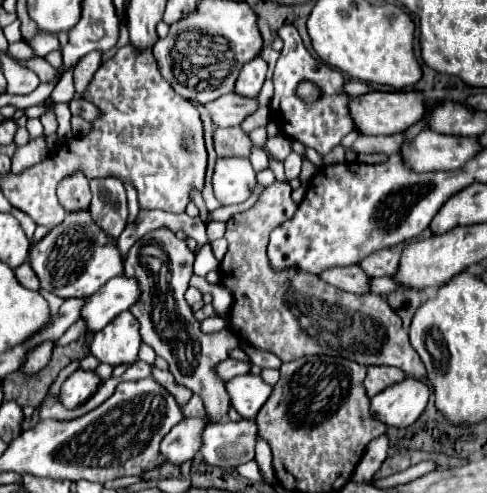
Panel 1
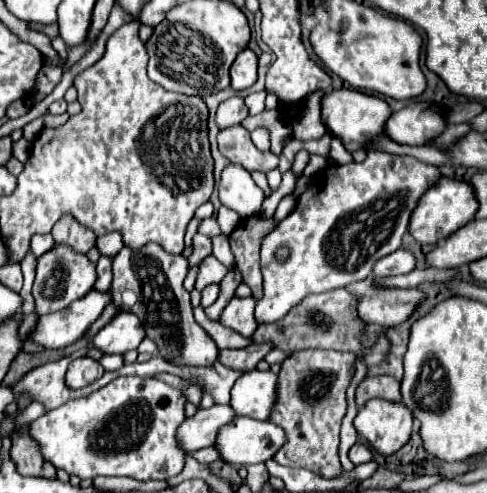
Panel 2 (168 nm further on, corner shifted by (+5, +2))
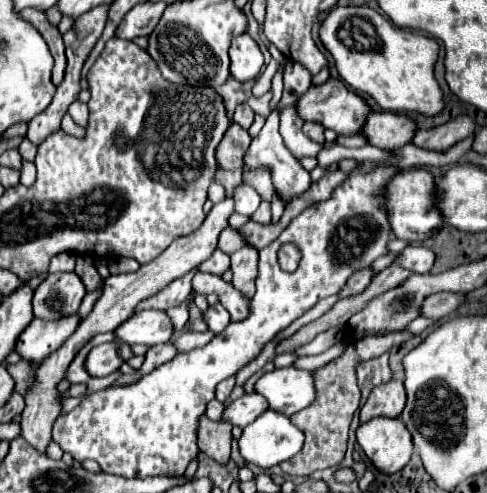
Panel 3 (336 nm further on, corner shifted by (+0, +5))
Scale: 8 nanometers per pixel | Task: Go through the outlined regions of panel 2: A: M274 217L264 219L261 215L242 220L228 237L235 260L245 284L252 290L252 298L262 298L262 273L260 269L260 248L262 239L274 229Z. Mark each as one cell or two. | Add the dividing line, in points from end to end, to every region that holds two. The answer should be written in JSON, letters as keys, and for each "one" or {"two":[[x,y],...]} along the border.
{"A":"one"}

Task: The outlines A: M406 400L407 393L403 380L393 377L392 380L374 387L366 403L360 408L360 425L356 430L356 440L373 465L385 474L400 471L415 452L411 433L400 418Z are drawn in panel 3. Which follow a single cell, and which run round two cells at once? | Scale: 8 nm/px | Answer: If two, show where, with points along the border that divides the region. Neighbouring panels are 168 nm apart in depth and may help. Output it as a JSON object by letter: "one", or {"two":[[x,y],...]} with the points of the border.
{"A":{"two":[[399,416],[379,415],[360,422]]}}

